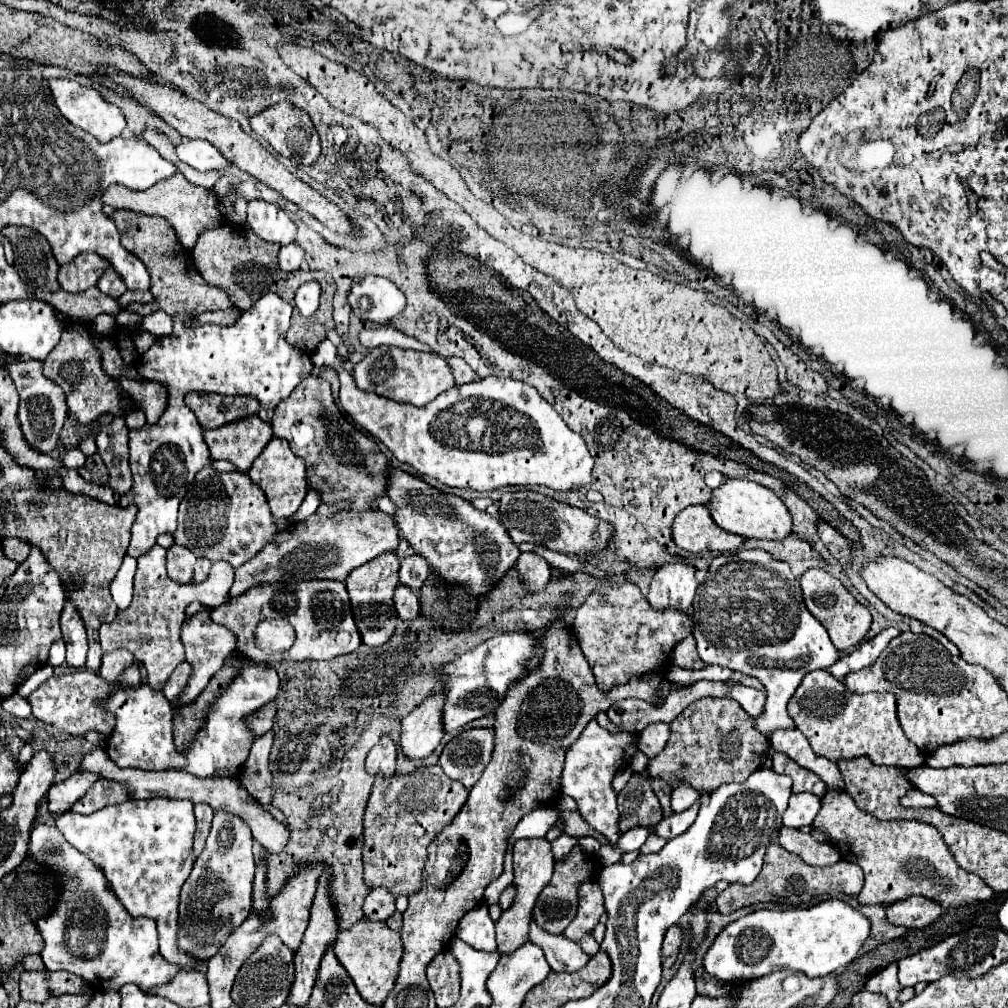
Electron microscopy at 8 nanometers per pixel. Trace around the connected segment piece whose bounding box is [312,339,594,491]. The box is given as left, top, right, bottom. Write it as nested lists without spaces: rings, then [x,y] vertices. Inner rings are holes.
[[[324,339],[314,355],[314,365],[320,363],[324,367],[336,369],[340,377],[340,403],[344,411],[360,423],[368,433],[378,437],[398,461],[412,465],[426,477],[434,477],[448,487],[464,487],[474,491],[492,491],[506,485],[546,485],[556,491],[576,491],[588,483],[592,483],[592,457],[586,449],[584,439],[574,433],[566,421],[550,407],[538,391],[522,381],[510,377],[486,377],[482,381],[474,381],[462,387],[448,389],[440,393],[432,403],[424,407],[416,407],[412,403],[396,403],[372,393],[364,393],[356,387],[352,373],[346,371],[346,357],[340,357],[332,341]]]

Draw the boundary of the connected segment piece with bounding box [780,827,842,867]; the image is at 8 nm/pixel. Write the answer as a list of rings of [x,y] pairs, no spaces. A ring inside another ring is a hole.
[[[782,827],[780,845],[784,845],[790,853],[796,853],[808,865],[832,865],[842,859],[840,851],[836,851],[836,847],[830,843],[818,843],[810,833],[802,833],[790,827]]]

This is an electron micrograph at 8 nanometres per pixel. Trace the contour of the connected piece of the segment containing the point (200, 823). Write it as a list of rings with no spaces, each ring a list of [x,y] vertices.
[[[206,803],[194,805],[194,815],[196,815],[196,835],[194,835],[194,855],[198,857],[200,851],[204,849],[210,825],[212,825],[212,807]]]

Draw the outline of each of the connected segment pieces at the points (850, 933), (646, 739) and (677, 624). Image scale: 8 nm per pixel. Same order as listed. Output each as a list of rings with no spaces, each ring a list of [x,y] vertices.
[[[826,899],[808,909],[758,909],[728,923],[718,933],[712,947],[704,955],[704,969],[716,979],[734,985],[748,983],[778,969],[802,971],[808,977],[820,977],[836,973],[840,967],[854,961],[858,951],[866,943],[868,935],[870,935],[870,919],[840,899]]]
[[[650,723],[644,731],[638,735],[638,749],[646,753],[650,759],[656,757],[670,737],[670,725],[668,723]]]
[[[606,579],[578,607],[572,629],[596,675],[596,685],[602,691],[610,691],[612,687],[628,683],[628,679],[650,675],[652,671],[666,675],[672,649],[678,641],[692,635],[692,617],[684,615],[684,611],[676,611],[676,607],[656,611],[630,579],[620,583]]]

